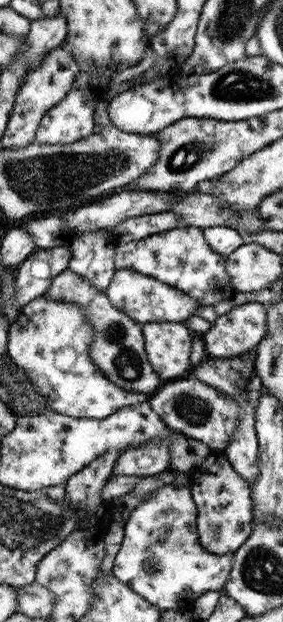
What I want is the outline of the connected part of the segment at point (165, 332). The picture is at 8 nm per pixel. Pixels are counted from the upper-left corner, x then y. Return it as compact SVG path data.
M183 322L141 324L149 364L162 380L182 379L191 367L191 350L196 336Z

